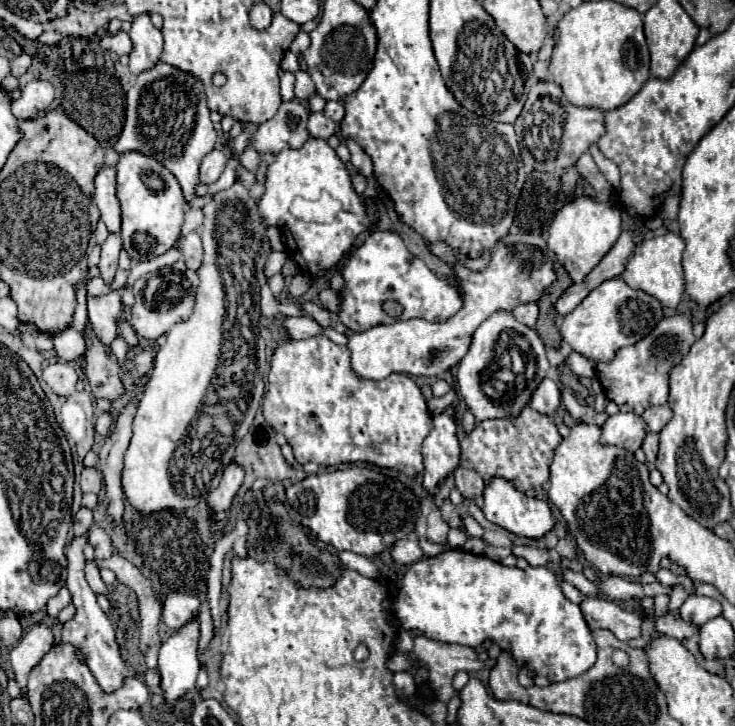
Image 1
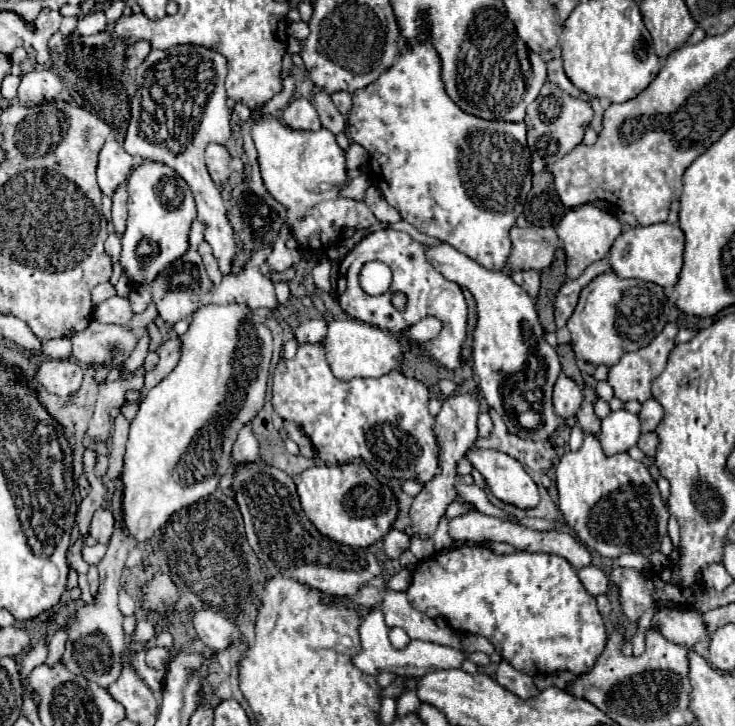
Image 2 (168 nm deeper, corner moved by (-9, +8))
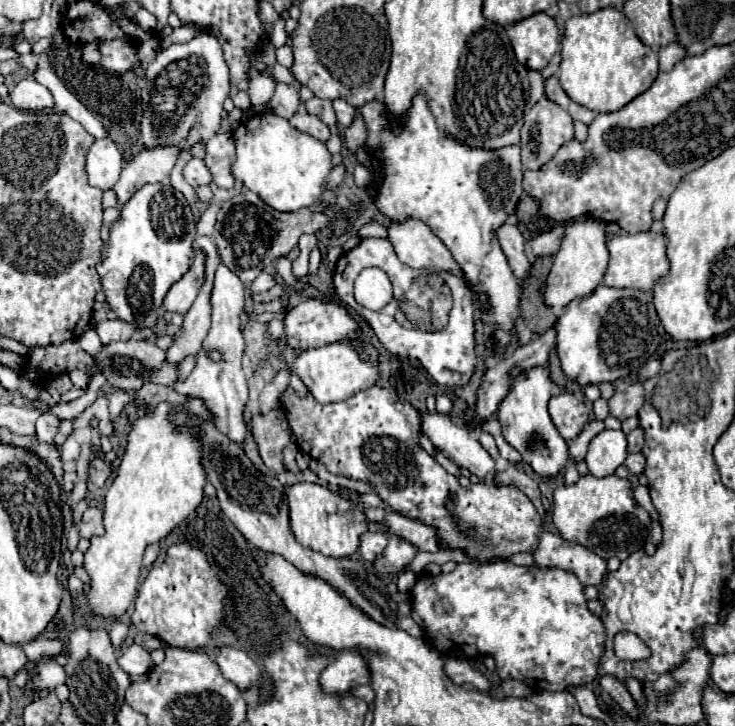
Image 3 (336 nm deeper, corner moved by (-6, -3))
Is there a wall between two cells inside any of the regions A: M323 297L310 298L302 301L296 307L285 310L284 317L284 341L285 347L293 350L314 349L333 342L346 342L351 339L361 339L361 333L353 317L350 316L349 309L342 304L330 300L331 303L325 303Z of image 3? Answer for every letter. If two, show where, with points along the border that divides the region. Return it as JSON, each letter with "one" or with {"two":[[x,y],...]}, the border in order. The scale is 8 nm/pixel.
{"A":"one"}

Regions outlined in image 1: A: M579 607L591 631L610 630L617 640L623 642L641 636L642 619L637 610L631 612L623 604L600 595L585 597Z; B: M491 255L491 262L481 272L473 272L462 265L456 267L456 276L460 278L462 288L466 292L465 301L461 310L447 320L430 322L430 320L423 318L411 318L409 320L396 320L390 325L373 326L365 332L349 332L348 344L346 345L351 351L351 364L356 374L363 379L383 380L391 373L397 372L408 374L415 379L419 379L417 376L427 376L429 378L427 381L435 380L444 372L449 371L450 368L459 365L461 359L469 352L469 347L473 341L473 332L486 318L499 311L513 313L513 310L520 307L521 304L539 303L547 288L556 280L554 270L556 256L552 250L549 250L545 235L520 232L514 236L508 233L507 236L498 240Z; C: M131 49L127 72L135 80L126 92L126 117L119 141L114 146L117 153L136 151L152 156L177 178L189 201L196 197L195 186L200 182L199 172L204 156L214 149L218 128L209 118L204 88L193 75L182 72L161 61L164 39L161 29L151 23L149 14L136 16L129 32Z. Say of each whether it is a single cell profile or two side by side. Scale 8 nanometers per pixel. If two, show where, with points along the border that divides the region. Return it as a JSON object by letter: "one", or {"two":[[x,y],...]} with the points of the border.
{"A":"one","B":"one","C":{"two":[[160,60],[154,67],[133,76]]}}

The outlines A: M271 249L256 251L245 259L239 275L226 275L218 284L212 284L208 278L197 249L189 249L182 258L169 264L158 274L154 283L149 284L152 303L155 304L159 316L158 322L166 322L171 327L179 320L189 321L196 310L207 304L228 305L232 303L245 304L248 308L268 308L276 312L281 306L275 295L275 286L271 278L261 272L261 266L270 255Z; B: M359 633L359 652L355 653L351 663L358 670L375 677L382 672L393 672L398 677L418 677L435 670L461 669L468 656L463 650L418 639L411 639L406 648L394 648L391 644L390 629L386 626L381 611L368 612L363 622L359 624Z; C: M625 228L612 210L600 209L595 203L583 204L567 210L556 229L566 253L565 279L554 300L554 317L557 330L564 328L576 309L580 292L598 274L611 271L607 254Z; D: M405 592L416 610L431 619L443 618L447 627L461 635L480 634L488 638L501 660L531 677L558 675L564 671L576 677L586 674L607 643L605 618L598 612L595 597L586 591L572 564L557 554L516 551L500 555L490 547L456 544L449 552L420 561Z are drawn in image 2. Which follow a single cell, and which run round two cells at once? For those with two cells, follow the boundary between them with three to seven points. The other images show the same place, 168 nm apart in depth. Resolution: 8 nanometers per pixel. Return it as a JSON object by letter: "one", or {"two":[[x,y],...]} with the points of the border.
{"A":"one","B":"one","C":{"two":[[606,259],[602,258],[594,261],[580,275],[574,279],[566,280]]},"D":"one"}

